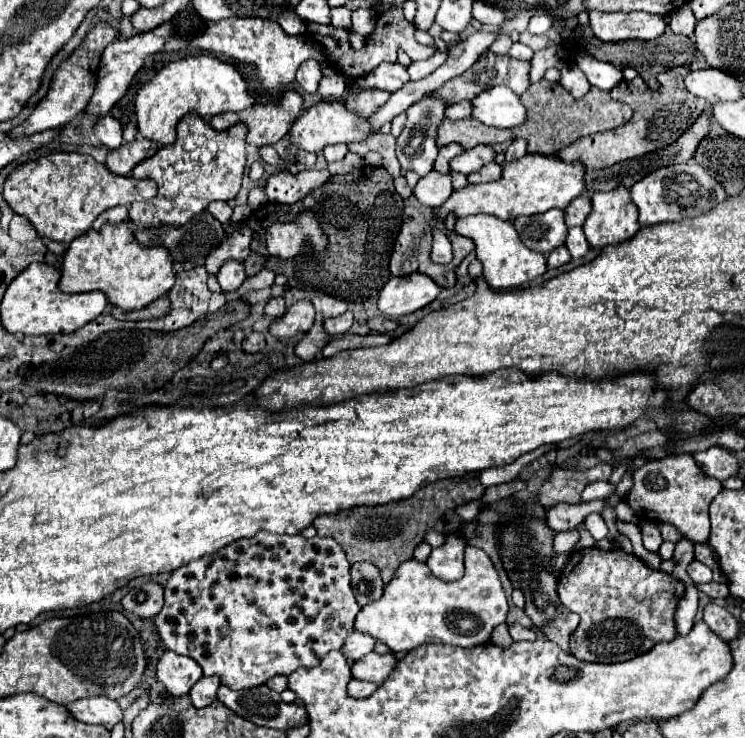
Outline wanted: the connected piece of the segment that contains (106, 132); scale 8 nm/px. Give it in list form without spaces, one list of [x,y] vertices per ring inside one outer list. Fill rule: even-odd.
[[[104,116],[98,120],[98,124],[94,126],[94,134],[96,138],[108,148],[108,150],[114,150],[118,146],[122,146],[122,126],[120,122],[114,118],[114,116]]]

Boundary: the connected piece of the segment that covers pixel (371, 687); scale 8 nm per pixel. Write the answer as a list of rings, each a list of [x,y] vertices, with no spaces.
[[[352,680],[352,682],[348,684],[348,694],[350,694],[352,698],[368,698],[376,688],[378,688],[378,684],[374,684],[374,682]]]

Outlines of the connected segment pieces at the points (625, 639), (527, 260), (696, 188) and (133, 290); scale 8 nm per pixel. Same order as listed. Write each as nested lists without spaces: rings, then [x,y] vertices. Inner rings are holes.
[[[592,547],[582,551],[602,551],[602,556],[593,556],[592,554],[585,554],[585,552],[578,552],[577,554],[570,555],[569,562],[565,570],[563,570],[561,576],[558,578],[557,593],[560,598],[560,602],[570,610],[570,612],[576,612],[580,616],[580,626],[578,630],[572,634],[572,640],[570,640],[570,654],[574,654],[576,658],[580,660],[586,660],[586,662],[602,662],[602,664],[610,664],[610,662],[624,662],[624,660],[632,660],[640,654],[646,654],[656,642],[670,642],[674,636],[676,636],[676,628],[674,628],[674,612],[676,612],[676,606],[680,602],[680,598],[684,596],[684,584],[678,582],[672,574],[664,574],[660,570],[654,570],[654,568],[648,568],[640,558],[636,558],[634,554],[626,554],[626,552],[604,552],[604,550]]]
[[[478,214],[467,216],[466,218],[460,218],[456,222],[456,232],[460,236],[468,237],[472,239],[472,242],[476,244],[476,258],[482,262],[484,266],[484,280],[488,282],[488,286],[492,290],[512,290],[520,287],[520,284],[524,282],[530,282],[538,276],[542,276],[546,272],[546,256],[540,254],[540,252],[532,252],[528,250],[522,242],[520,242],[520,236],[516,234],[516,228],[512,222],[508,220],[500,220],[496,216],[488,216],[488,214]]]
[[[694,160],[686,164],[664,166],[648,174],[640,182],[636,182],[636,186],[630,188],[630,196],[632,196],[632,202],[638,206],[640,226],[654,226],[662,222],[674,222],[674,220],[700,216],[726,200],[724,188]]]
[[[126,222],[100,230],[88,230],[76,238],[62,258],[62,278],[58,282],[62,292],[92,292],[100,290],[108,302],[122,310],[140,310],[156,298],[170,292],[176,282],[172,258],[162,246],[140,246]]]

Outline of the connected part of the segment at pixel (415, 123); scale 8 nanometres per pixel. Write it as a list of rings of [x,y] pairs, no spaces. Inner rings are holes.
[[[424,96],[420,102],[408,108],[406,128],[398,136],[396,154],[404,172],[412,170],[426,176],[436,160],[436,126],[444,118],[446,104]]]

